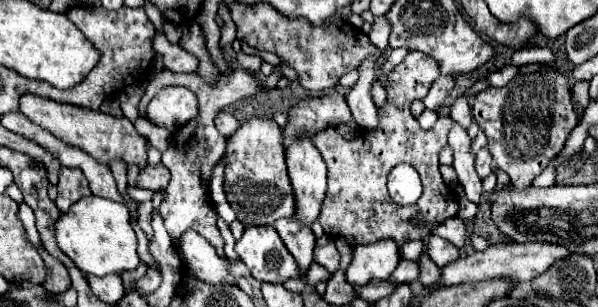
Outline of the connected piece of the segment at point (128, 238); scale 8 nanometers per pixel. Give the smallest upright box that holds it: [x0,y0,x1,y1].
[56,196,140,276]

